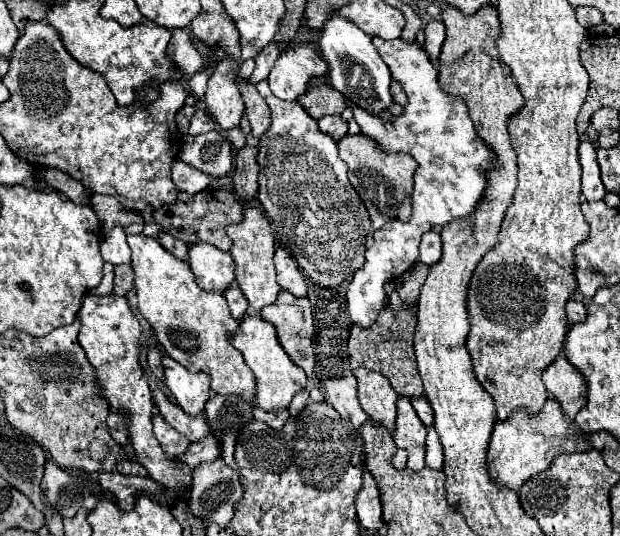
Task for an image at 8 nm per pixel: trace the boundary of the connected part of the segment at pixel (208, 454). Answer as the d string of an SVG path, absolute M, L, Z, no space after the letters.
M209 435L209 437L205 437L199 443L191 443L189 449L187 449L187 453L181 455L181 457L177 457L177 459L183 465L187 465L189 469L195 469L201 463L207 463L207 461L217 459L217 457L219 457L219 443L217 443L217 439L213 435Z

